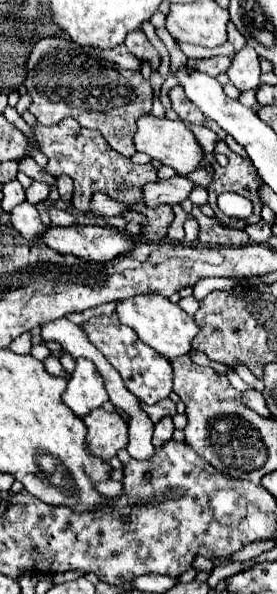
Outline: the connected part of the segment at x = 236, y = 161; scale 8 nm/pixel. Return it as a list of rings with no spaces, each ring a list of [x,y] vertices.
[[[227,155],[229,163],[227,167],[221,167],[221,165],[215,165],[215,181],[207,187],[209,191],[209,205],[213,207],[215,211],[215,217],[221,219],[223,223],[231,223],[235,219],[227,217],[225,213],[219,211],[217,207],[217,197],[225,191],[231,191],[231,193],[239,193],[243,197],[247,197],[251,203],[253,203],[253,215],[245,221],[247,225],[253,225],[261,219],[261,199],[259,199],[259,185],[261,185],[261,178],[257,174],[257,171],[250,160],[244,159],[239,155]]]

